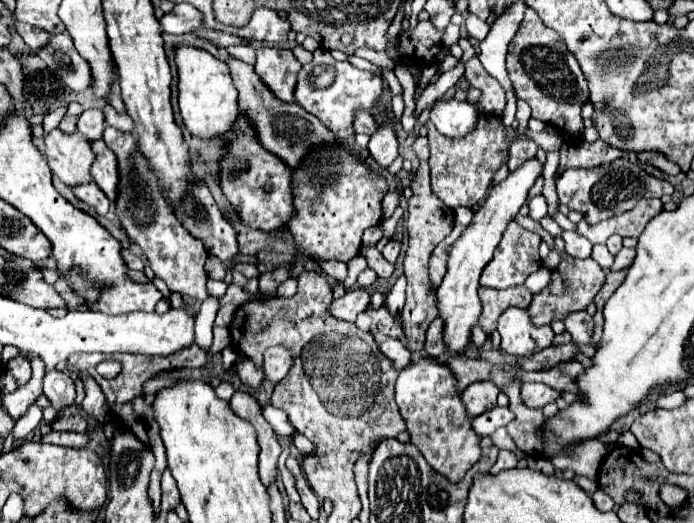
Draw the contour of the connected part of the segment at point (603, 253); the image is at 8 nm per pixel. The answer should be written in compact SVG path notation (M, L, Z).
M604 244L592 248L592 258L594 258L594 260L596 260L604 270L610 270L610 266L612 266L612 262L614 262L614 256L606 250Z

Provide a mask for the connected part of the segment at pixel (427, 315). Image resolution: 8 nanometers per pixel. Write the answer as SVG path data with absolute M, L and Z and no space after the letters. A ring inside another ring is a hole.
M420 162L416 176L412 180L412 198L408 200L408 250L404 256L404 272L408 278L406 286L406 304L400 314L404 336L408 338L408 350L420 352L424 348L426 328L436 318L436 296L430 296L430 280L428 280L428 256L434 246L442 242L454 224L454 210L448 208L430 188L430 176L426 170L426 162Z

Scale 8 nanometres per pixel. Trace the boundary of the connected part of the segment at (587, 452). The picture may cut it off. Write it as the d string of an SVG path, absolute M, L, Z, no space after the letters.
M588 440L588 442L580 442L580 446L576 448L576 454L572 458L556 456L552 462L554 462L556 470L572 470L576 476L586 476L586 478L594 480L606 454L608 454L608 448L604 442Z

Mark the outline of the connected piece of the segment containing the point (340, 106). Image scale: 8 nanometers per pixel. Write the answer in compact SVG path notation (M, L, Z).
M318 48L314 52L314 60L300 68L296 82L296 104L306 112L314 114L326 128L330 128L338 140L346 140L354 136L354 116L358 110L372 112L378 108L384 92L384 80L378 74L358 70L350 62L338 62L330 56L328 50Z

